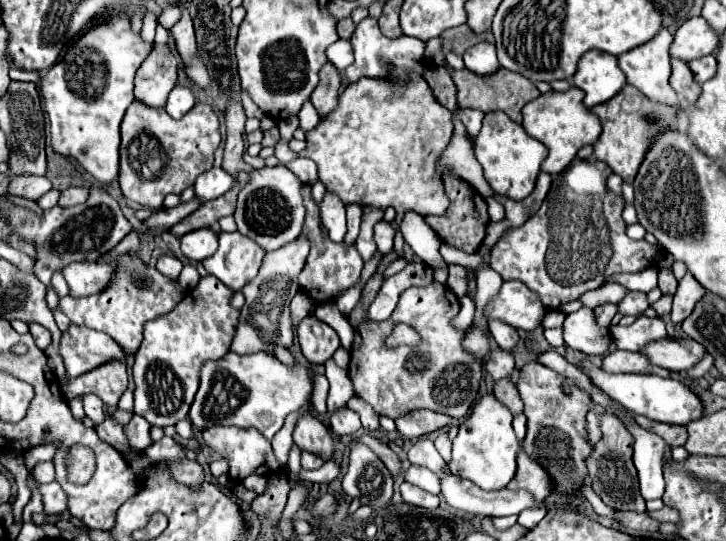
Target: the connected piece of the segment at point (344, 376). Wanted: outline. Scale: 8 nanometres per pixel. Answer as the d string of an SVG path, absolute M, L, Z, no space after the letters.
M330 358L326 364L326 378L330 382L330 392L328 392L328 412L334 412L354 396L352 382L348 378L348 372L342 368L336 368L336 362Z

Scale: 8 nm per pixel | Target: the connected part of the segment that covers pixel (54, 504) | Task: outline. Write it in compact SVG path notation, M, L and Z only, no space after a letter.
M58 482L36 484L34 488L42 496L42 504L44 504L46 514L64 514L66 512L66 494Z

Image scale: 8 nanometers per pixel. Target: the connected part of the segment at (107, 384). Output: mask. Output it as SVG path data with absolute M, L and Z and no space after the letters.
M108 362L88 374L82 374L74 380L70 380L66 386L62 386L64 396L70 400L80 394L96 394L102 398L106 406L116 408L120 396L124 394L128 386L128 376L126 376L126 364L122 362Z

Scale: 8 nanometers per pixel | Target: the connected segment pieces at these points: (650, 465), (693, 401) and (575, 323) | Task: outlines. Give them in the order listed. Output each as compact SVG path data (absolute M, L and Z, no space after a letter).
M630 420L628 430L634 436L634 466L640 478L640 492L646 500L662 498L664 494L662 456L664 456L666 442L654 432L640 428L632 420Z
M584 360L580 368L592 378L592 382L600 390L604 390L612 400L616 398L616 402L632 414L644 414L650 420L666 422L666 424L680 424L680 426L686 426L688 422L694 422L704 416L704 404L702 404L700 396L694 394L690 390L690 386L686 386L680 380L660 378L660 376L644 376L644 374L642 376L640 374L608 374L602 368L596 368L588 360Z
M582 308L572 312L564 320L564 340L566 346L580 350L584 354L604 354L612 342L608 330L600 330L594 310Z

